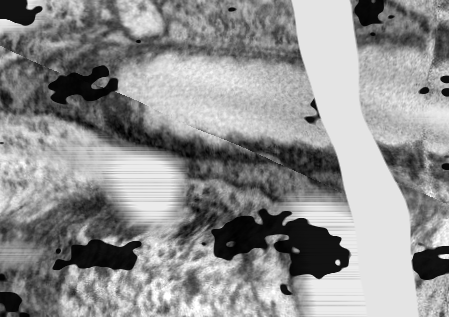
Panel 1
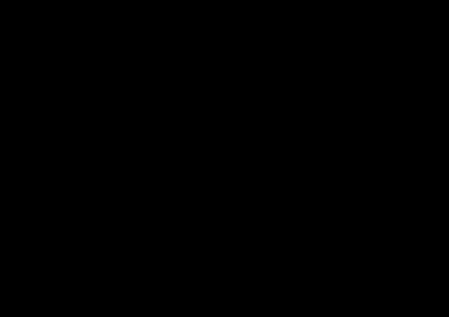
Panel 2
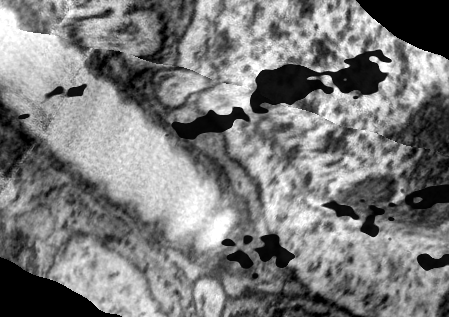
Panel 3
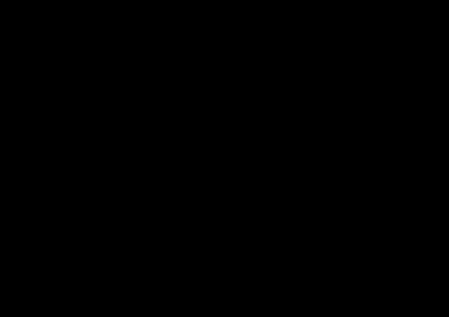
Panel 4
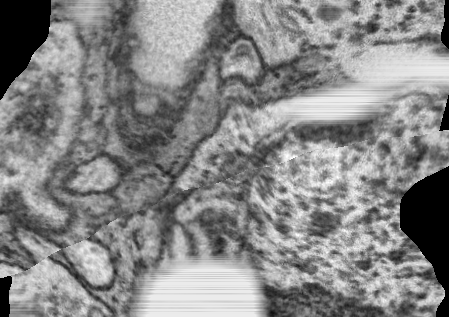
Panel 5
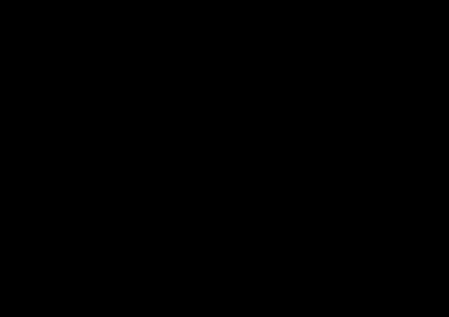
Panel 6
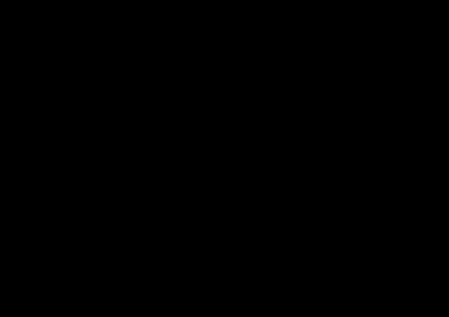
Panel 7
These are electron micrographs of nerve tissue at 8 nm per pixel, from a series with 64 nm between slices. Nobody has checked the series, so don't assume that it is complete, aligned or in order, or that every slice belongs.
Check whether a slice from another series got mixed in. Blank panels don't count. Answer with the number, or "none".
none

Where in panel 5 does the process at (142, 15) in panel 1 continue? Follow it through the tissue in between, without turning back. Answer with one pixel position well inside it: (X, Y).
(100, 175)

